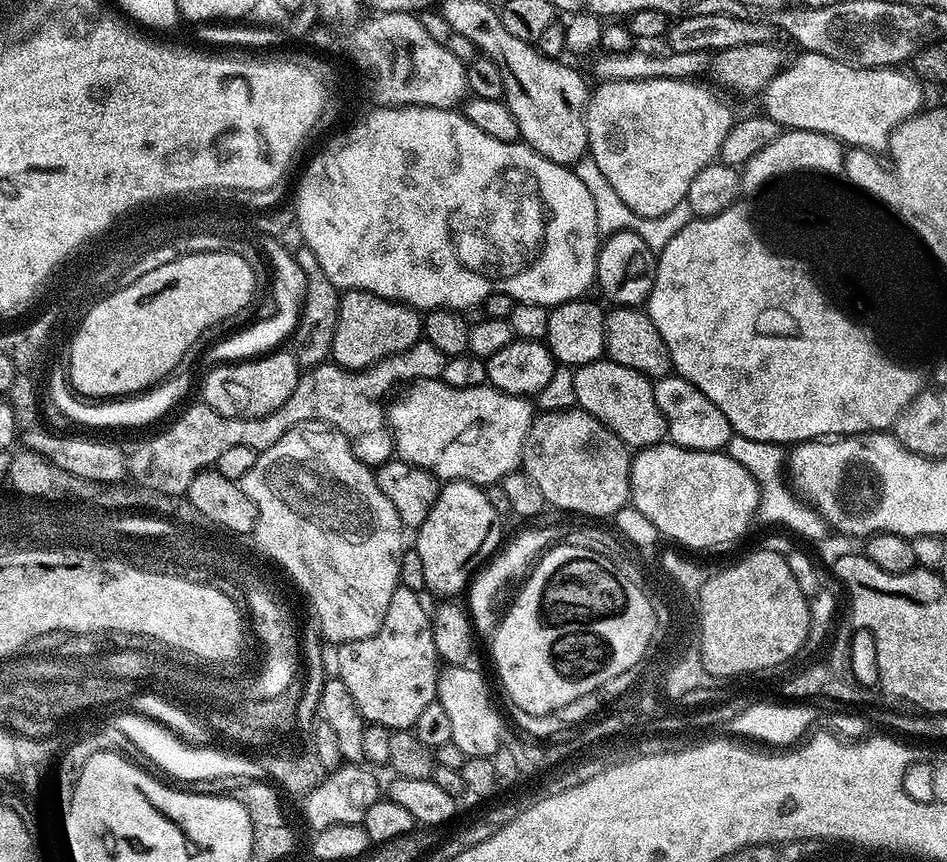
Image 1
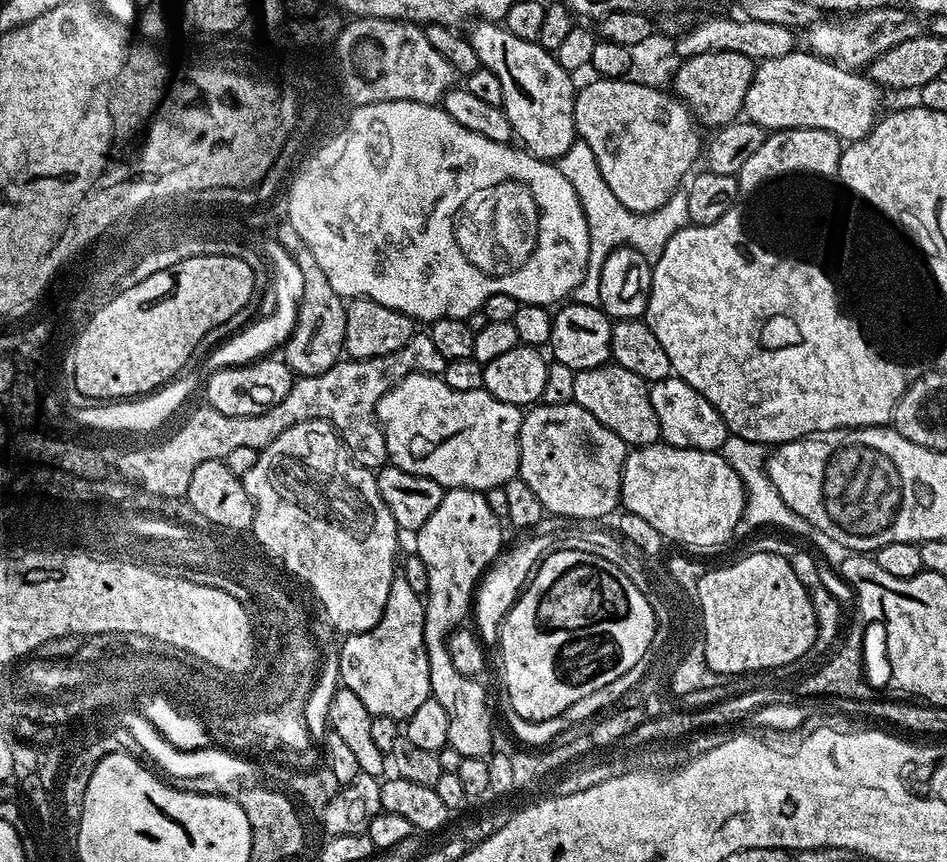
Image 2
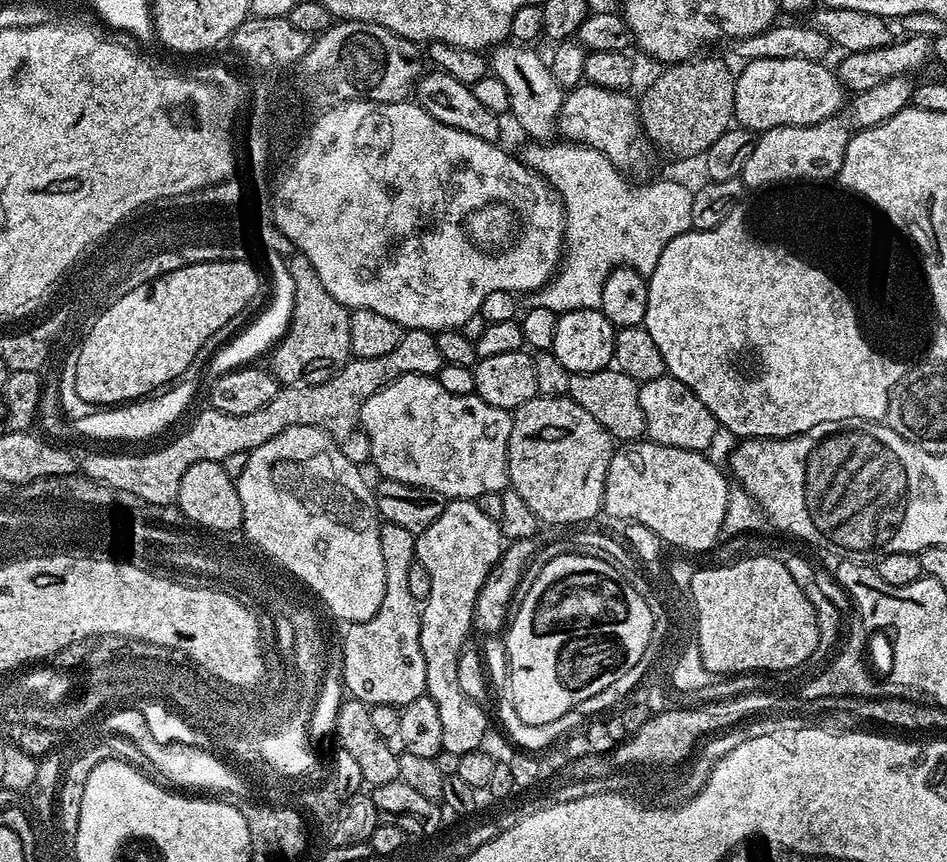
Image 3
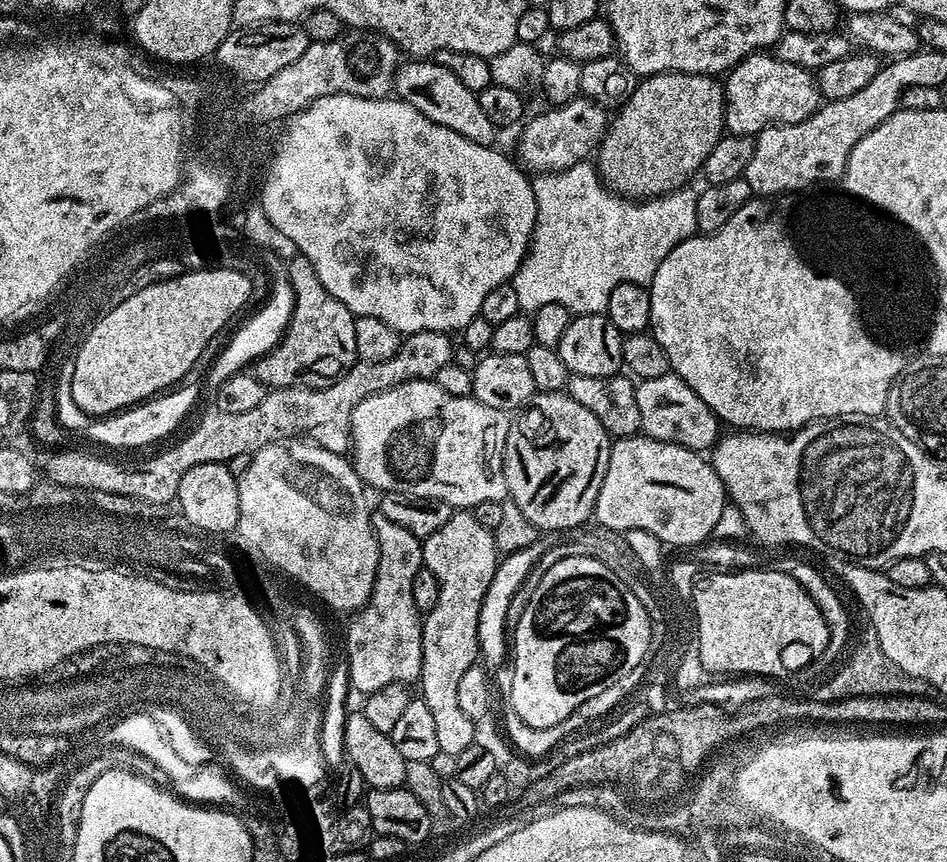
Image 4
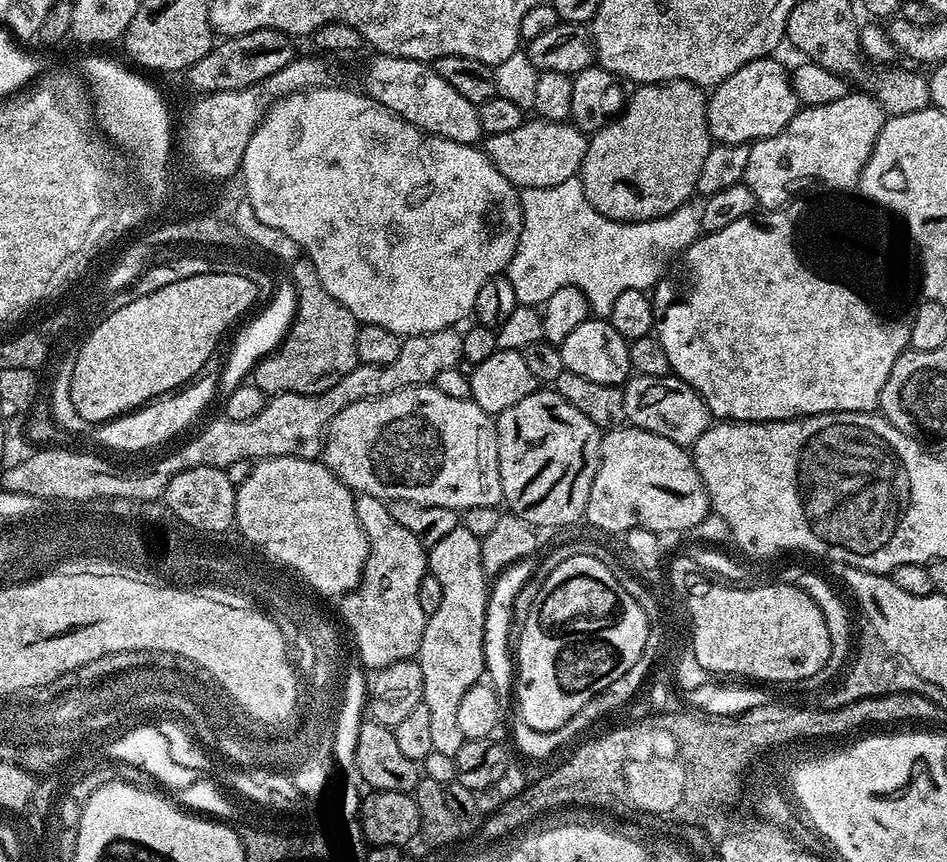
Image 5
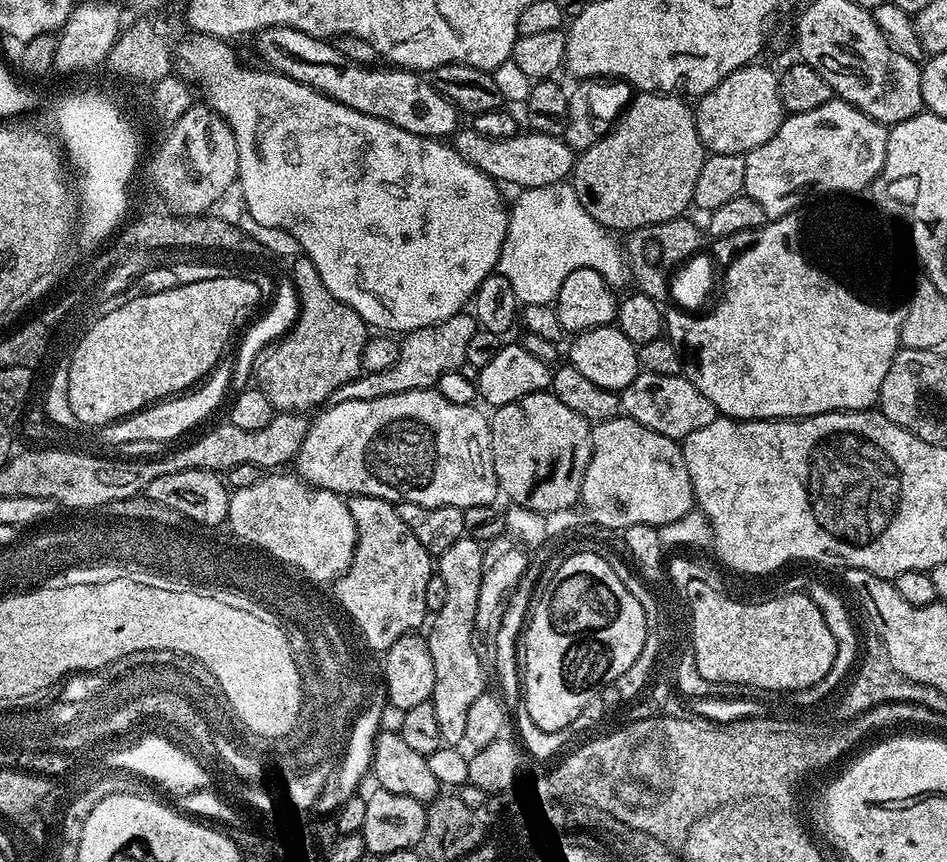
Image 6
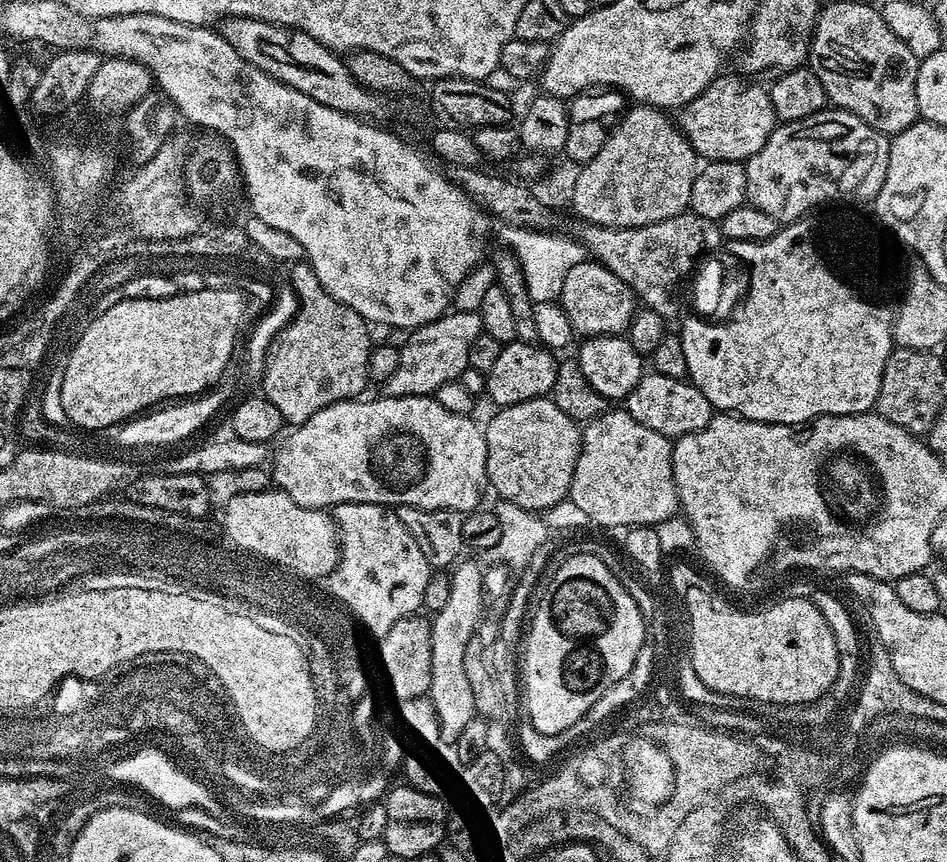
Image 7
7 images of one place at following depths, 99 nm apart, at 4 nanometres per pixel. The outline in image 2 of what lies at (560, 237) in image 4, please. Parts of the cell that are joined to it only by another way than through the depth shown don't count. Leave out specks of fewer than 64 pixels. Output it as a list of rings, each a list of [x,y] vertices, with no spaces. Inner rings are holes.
[[[577,142],[572,144],[570,150],[566,154],[560,156],[558,167],[562,174],[562,178],[566,178],[566,182],[570,182],[570,186],[574,186],[574,194],[578,194],[580,205],[588,219],[588,233],[590,234],[588,270],[585,272],[582,282],[575,290],[575,303],[599,305],[600,271],[606,262],[606,258],[613,250],[616,248],[633,248],[643,254],[649,262],[654,262],[660,257],[662,250],[666,250],[666,242],[670,242],[670,238],[674,238],[674,234],[678,234],[678,230],[689,227],[687,191],[677,190],[661,208],[654,210],[653,212],[646,213],[630,210],[626,206],[622,206],[622,202],[618,202],[618,198],[614,198],[614,194],[610,190],[610,186],[606,182],[606,178],[598,166],[598,162],[594,158],[594,150],[586,143]]]

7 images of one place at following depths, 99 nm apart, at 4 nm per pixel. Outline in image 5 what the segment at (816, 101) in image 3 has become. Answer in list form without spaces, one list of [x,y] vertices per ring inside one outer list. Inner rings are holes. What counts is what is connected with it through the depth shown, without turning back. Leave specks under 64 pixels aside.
[[[776,58],[751,60],[711,89],[708,96],[708,129],[717,144],[751,145],[781,132],[795,118],[800,107],[787,67],[784,69]]]

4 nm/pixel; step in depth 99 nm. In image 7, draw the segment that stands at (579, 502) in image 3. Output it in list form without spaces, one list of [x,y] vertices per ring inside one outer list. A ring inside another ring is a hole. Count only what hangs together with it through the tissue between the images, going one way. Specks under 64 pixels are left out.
[[[541,398],[539,400],[531,400],[530,402],[518,402],[514,406],[506,406],[505,408],[493,411],[492,421],[489,422],[488,428],[483,429],[484,441],[486,442],[486,470],[488,471],[488,482],[491,491],[496,491],[500,500],[509,500],[516,503],[522,508],[527,508],[533,513],[543,513],[545,510],[553,508],[554,505],[560,504],[563,500],[569,499],[572,491],[572,479],[576,470],[576,463],[580,457],[580,438],[581,429],[578,427],[577,421],[570,419],[566,414],[562,414],[562,410],[558,410],[558,406],[554,406],[554,402],[550,398]]]

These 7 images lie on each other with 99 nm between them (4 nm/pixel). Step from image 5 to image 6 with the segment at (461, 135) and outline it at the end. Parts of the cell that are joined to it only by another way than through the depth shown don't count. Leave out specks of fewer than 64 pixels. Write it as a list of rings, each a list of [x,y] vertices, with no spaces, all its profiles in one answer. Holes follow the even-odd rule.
[[[264,28],[261,32],[255,33],[254,40],[256,40],[257,54],[265,60],[263,63],[271,71],[288,76],[294,82],[302,82],[313,88],[315,92],[326,94],[334,102],[342,102],[342,106],[346,106],[350,110],[370,114],[374,118],[390,122],[410,134],[433,138],[451,137],[461,123],[459,120],[462,119],[462,116],[457,108],[433,86],[431,79],[425,78],[419,72],[395,66],[380,68],[381,66],[350,62],[350,58],[346,58],[346,54],[338,54],[335,43],[319,36],[302,34],[302,30],[293,28]]]

